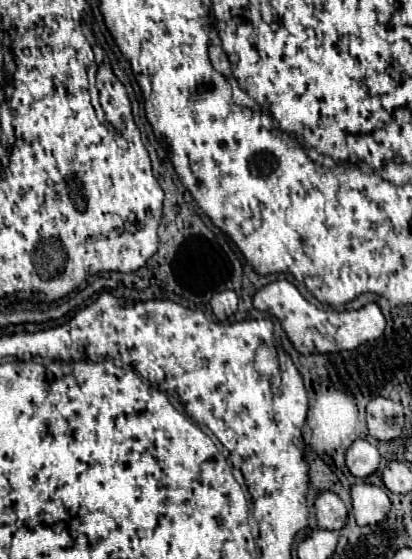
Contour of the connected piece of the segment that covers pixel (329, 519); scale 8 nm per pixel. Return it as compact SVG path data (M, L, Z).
M323 490L315 498L315 516L317 516L319 528L339 530L347 520L347 510L339 494L331 490Z

